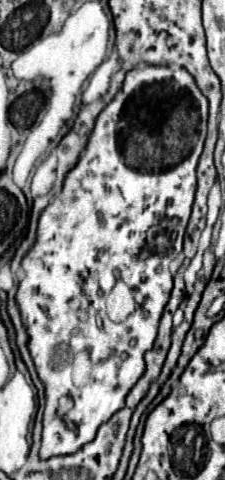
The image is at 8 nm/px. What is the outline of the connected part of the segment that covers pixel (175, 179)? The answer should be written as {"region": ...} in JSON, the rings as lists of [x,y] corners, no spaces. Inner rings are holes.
{"region":[[[144,64],[138,68],[132,68],[130,72],[126,72],[124,84],[122,88],[116,92],[116,96],[112,98],[112,102],[98,114],[92,134],[86,142],[84,152],[78,158],[78,164],[66,174],[64,178],[64,186],[60,190],[60,194],[42,210],[40,220],[38,220],[38,232],[36,232],[36,242],[34,246],[28,250],[28,254],[22,258],[22,268],[26,272],[24,280],[18,284],[18,292],[16,292],[16,304],[20,308],[22,320],[26,324],[28,330],[28,350],[30,356],[34,360],[38,378],[44,382],[46,388],[46,408],[44,408],[44,430],[42,430],[42,448],[40,448],[40,458],[48,460],[52,456],[68,456],[78,452],[78,448],[82,448],[84,444],[88,444],[90,440],[94,440],[98,428],[102,424],[106,424],[114,412],[118,412],[120,408],[124,408],[126,396],[128,392],[134,388],[134,384],[140,380],[140,376],[146,370],[146,362],[144,362],[144,354],[152,348],[152,344],[156,340],[158,333],[158,322],[162,318],[162,312],[166,308],[166,300],[170,298],[170,288],[172,288],[172,272],[170,272],[170,262],[174,260],[174,256],[182,250],[182,240],[180,236],[174,242],[174,250],[166,256],[150,256],[150,258],[140,258],[140,252],[146,246],[146,230],[150,226],[154,226],[158,220],[166,218],[178,218],[182,224],[188,222],[190,212],[192,212],[192,202],[194,202],[194,192],[196,192],[196,168],[198,168],[198,160],[202,154],[202,146],[206,140],[206,120],[208,120],[208,100],[206,96],[200,92],[200,88],[196,86],[194,78],[184,70],[184,68],[176,68],[172,70],[170,66],[158,66],[158,64]],[[116,280],[124,280],[132,290],[134,290],[134,300],[136,300],[136,310],[132,314],[128,314],[126,320],[122,322],[112,322],[108,318],[106,312],[106,298],[112,290],[112,286],[116,284]]]}

